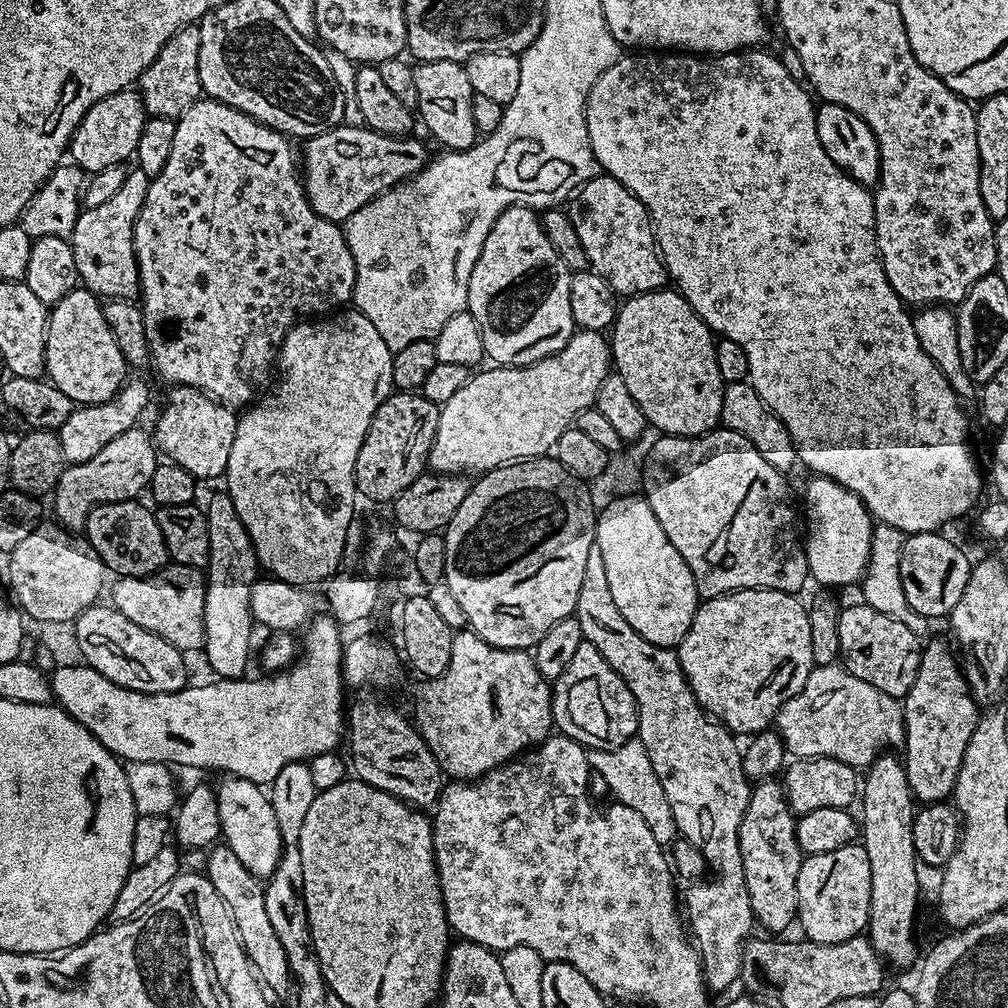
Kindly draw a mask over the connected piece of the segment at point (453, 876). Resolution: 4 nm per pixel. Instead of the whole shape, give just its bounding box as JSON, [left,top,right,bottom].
[431,734,686,1002]

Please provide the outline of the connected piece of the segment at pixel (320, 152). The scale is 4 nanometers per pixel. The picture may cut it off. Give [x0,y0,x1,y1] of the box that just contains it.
[302,123,430,222]

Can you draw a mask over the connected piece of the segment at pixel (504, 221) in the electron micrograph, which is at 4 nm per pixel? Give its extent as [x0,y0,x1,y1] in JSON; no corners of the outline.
[466,204,577,368]

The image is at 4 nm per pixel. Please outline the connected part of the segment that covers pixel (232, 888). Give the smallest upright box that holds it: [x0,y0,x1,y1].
[206,843,290,988]

